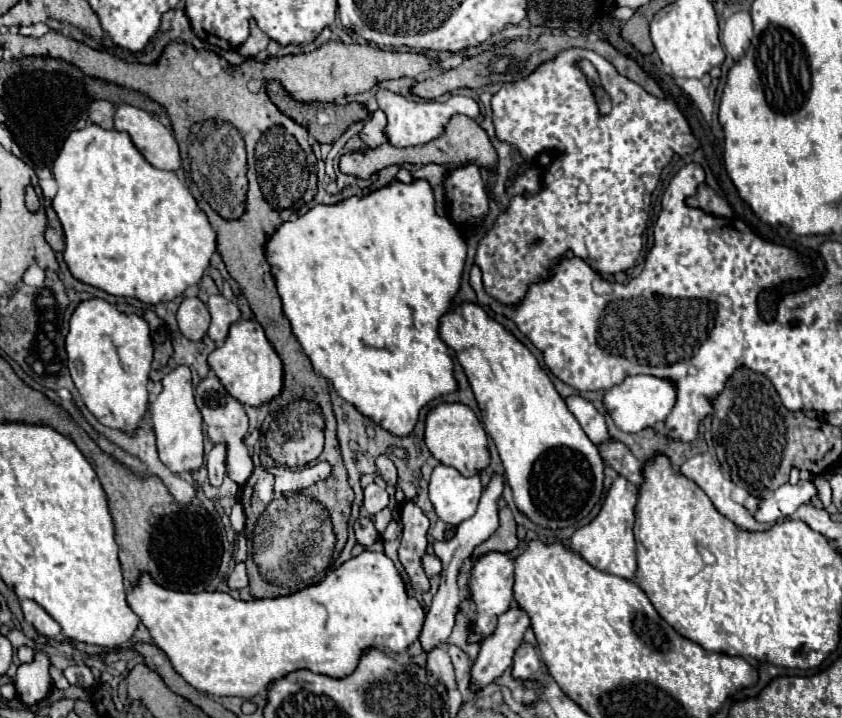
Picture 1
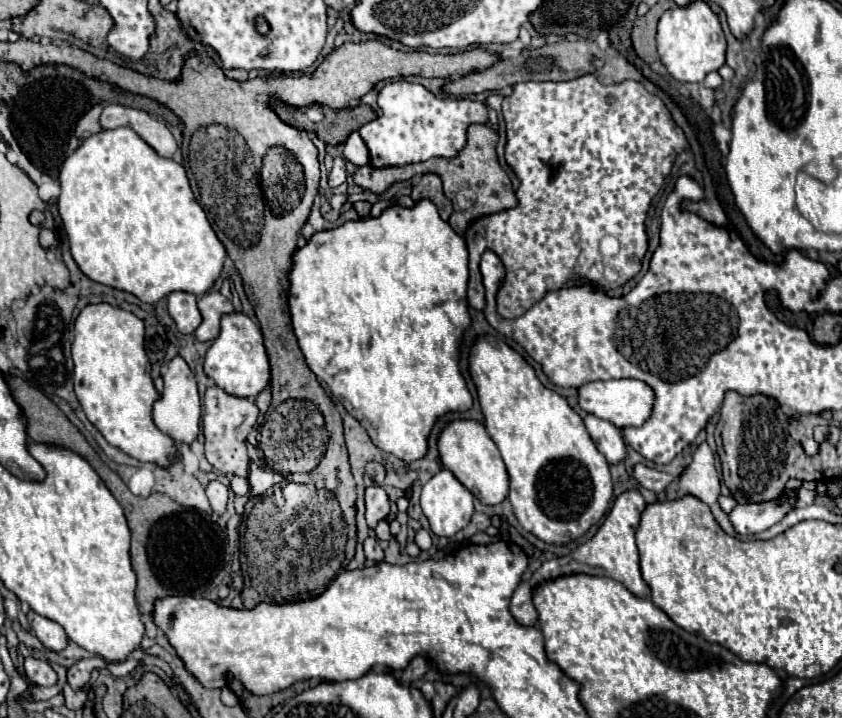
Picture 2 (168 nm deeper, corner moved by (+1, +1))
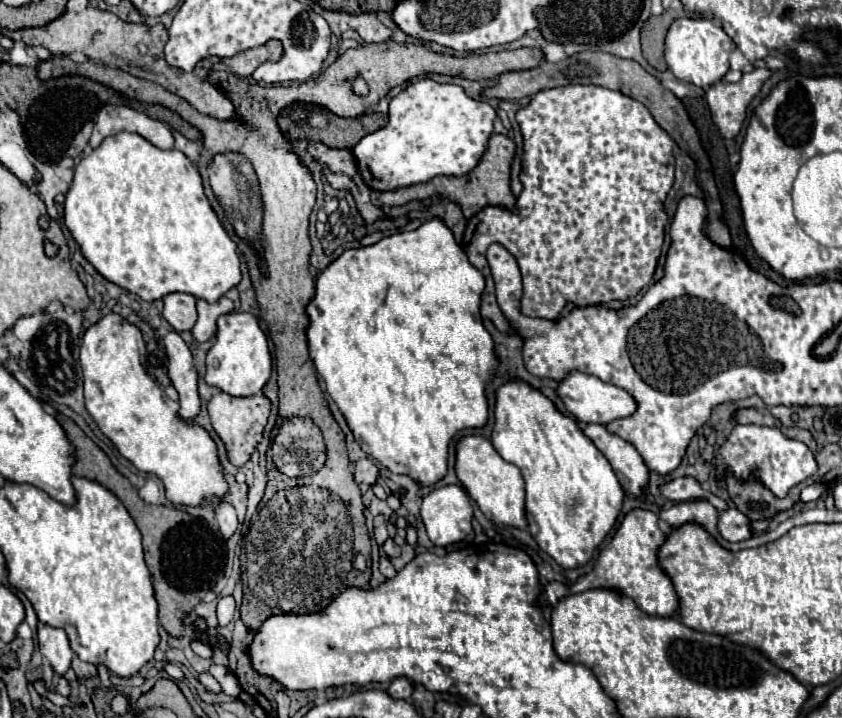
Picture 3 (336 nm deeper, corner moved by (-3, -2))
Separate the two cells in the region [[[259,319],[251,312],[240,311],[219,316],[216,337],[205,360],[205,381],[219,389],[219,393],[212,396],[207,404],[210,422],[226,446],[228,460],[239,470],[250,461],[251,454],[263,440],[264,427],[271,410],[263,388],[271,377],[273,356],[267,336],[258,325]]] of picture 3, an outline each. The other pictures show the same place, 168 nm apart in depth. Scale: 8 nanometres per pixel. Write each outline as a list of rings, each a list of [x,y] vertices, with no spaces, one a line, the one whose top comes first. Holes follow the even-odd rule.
[[[228,312],[219,316],[213,346],[205,360],[205,381],[230,396],[247,397],[263,393],[270,380],[273,356],[267,336],[258,325],[260,317],[251,312]]]
[[[219,391],[212,396],[207,405],[212,428],[226,446],[228,460],[241,470],[250,461],[256,446],[263,440],[264,427],[267,425],[271,410],[270,401],[263,393],[256,394],[256,396],[237,397]]]

